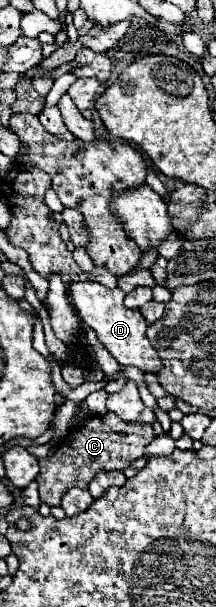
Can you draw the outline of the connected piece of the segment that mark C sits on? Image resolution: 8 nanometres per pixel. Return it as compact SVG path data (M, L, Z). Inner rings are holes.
M115 414L107 416L91 416L85 426L75 428L69 432L69 436L57 446L57 450L39 460L39 474L37 474L37 484L39 484L39 496L41 502L49 506L59 506L61 498L67 490L71 488L87 488L89 482L97 472L103 470L125 470L131 462L141 458L145 454L145 446L155 438L153 428L147 424L147 430L141 430L141 424L129 424L125 422L121 426L121 420ZM113 430L125 430L113 432Z

